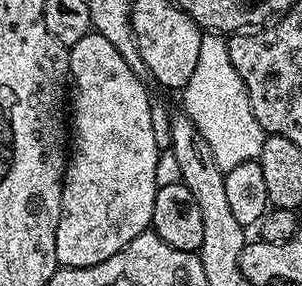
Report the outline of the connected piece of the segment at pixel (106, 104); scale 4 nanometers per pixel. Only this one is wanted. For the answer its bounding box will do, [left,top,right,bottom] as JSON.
[56,31,161,270]

